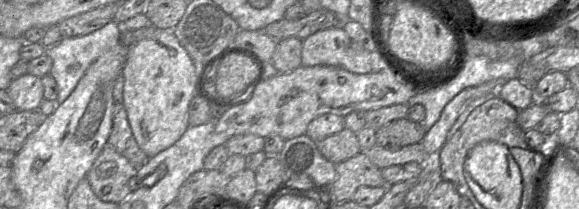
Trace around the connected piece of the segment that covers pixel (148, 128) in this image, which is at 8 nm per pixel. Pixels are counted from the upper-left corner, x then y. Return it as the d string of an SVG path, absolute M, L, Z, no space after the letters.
M157 29L151 38L128 47L121 74L124 85L122 103L133 136L148 157L172 146L190 126L188 107L197 95L199 71L173 30Z

